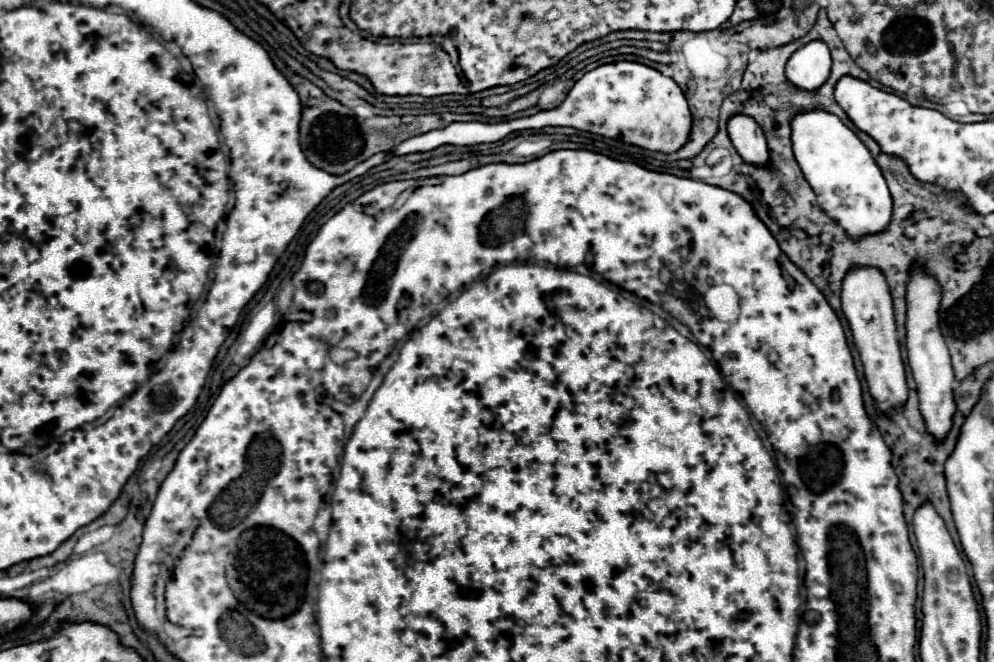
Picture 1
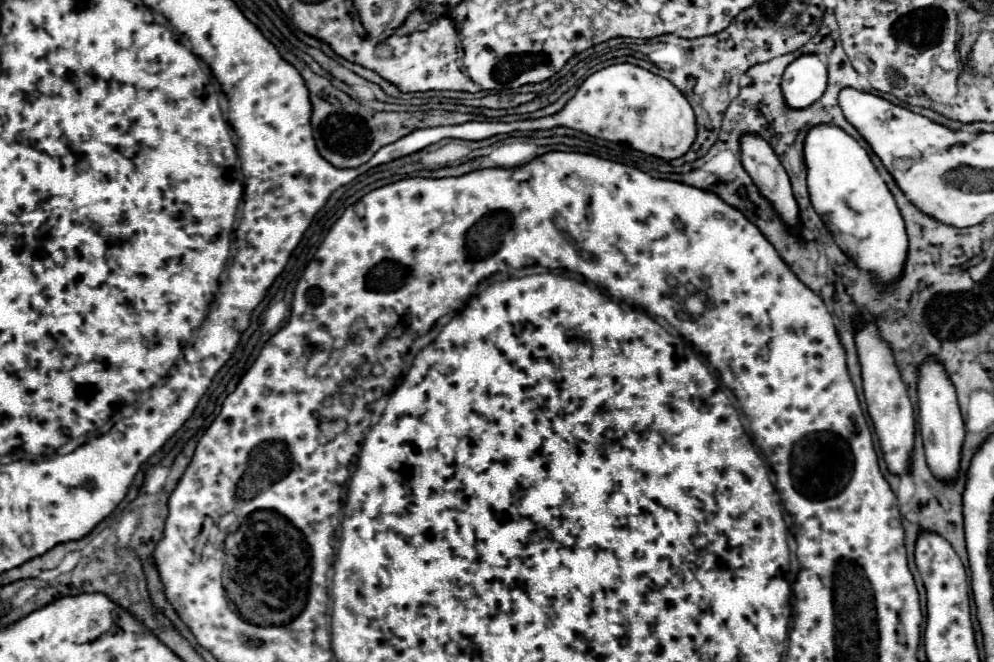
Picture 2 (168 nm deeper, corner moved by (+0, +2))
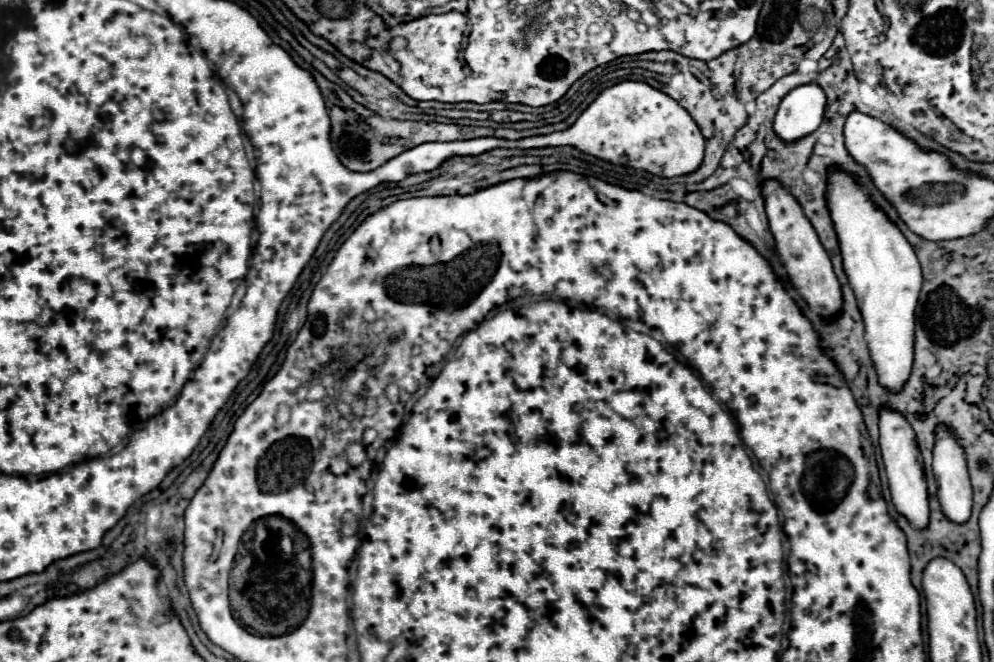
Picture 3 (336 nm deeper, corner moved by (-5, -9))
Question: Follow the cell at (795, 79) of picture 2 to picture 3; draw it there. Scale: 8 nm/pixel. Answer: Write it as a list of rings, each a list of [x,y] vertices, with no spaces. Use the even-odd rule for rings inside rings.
[[[798,86],[782,100],[774,116],[774,132],[784,142],[796,142],[812,134],[822,124],[824,108],[826,96],[820,86]]]

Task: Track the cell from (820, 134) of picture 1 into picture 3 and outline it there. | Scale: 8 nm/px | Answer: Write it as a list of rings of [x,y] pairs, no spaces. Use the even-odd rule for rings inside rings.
[[[840,170],[828,174],[828,210],[838,232],[844,272],[858,300],[864,320],[864,336],[878,384],[896,394],[910,378],[914,362],[914,310],[922,288],[918,258],[902,232],[878,210],[854,178]]]

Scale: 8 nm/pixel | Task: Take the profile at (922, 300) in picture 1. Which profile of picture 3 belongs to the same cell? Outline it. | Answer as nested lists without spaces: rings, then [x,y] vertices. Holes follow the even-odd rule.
[[[946,426],[936,428],[936,446],[934,446],[934,476],[938,482],[938,500],[942,506],[942,512],[950,522],[966,522],[972,514],[972,486],[968,478],[966,468],[966,456],[962,446],[956,442],[952,432]]]

